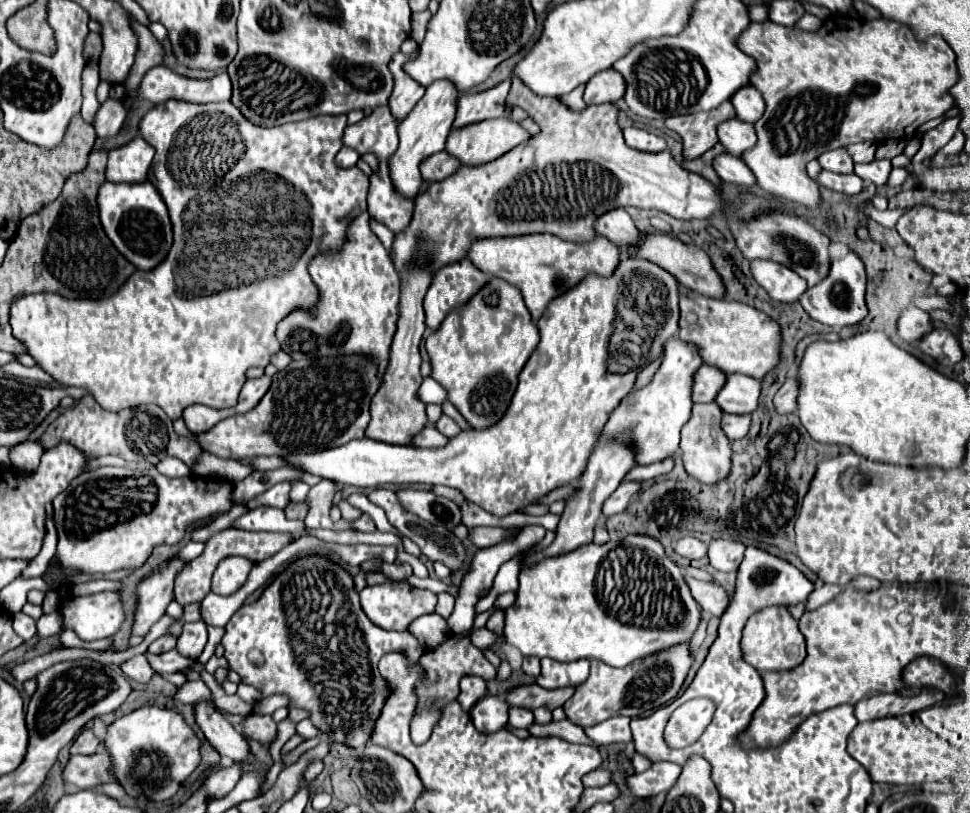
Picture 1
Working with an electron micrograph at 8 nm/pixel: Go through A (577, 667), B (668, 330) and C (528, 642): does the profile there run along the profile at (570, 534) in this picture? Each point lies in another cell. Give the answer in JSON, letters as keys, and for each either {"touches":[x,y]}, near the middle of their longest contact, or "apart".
{"A":"apart","B":{"touches":[571,481]},"C":{"touches":[566,552]}}

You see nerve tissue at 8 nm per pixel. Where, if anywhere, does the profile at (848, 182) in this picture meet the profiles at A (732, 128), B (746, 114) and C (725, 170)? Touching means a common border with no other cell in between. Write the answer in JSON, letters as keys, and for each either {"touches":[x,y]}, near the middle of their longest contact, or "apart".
{"A":"apart","B":"apart","C":"apart"}

